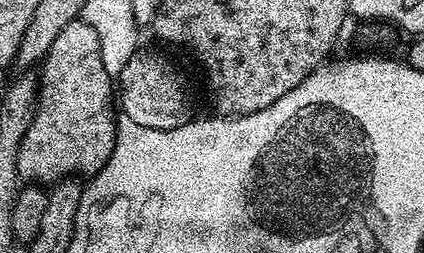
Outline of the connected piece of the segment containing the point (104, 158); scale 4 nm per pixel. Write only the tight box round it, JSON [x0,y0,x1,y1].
[17,17,117,184]

